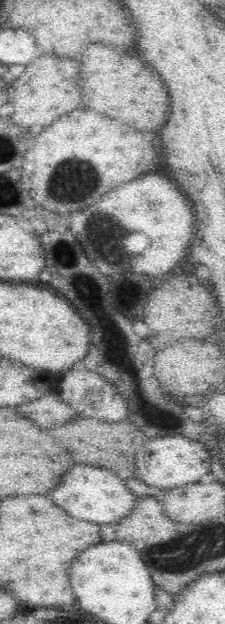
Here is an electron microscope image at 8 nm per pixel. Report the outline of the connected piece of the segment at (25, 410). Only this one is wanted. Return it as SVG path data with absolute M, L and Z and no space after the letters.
M53 392L48 393L49 395L43 395L31 403L17 407L17 411L23 417L39 423L39 427L55 427L55 425L71 421L75 417L75 411L69 405L61 403Z

